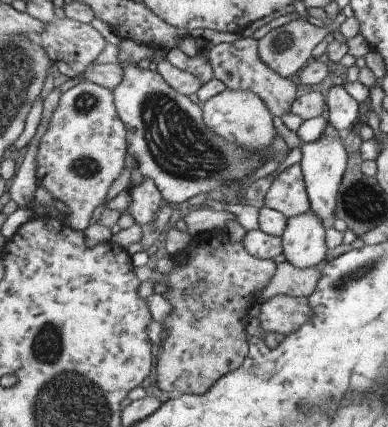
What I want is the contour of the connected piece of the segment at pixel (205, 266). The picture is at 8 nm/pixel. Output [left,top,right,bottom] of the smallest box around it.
[132,230,275,398]

